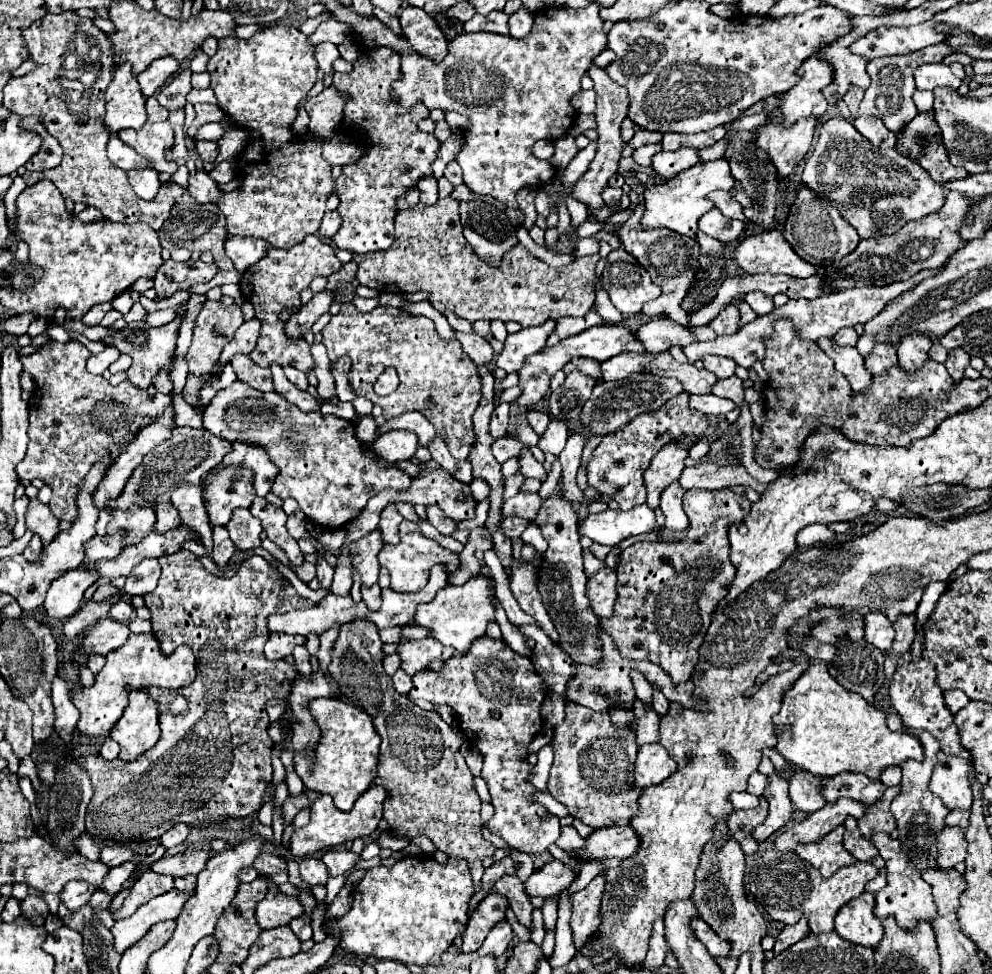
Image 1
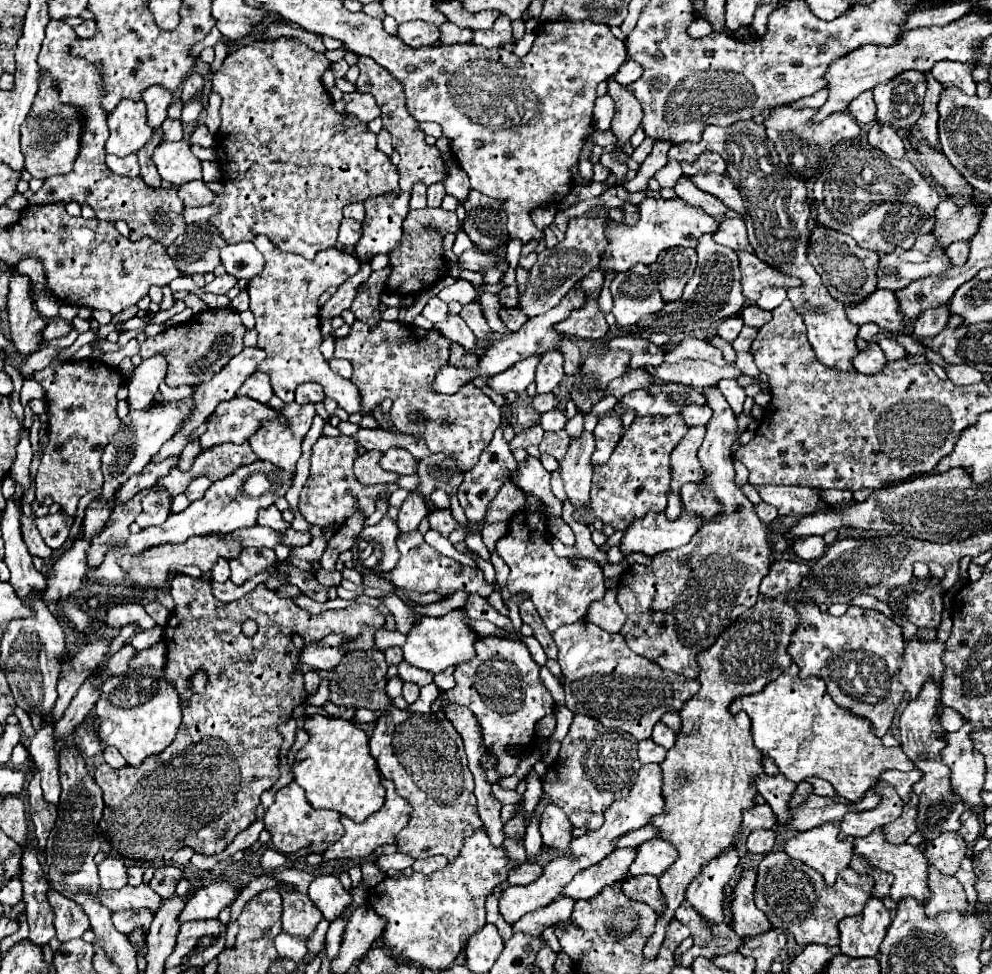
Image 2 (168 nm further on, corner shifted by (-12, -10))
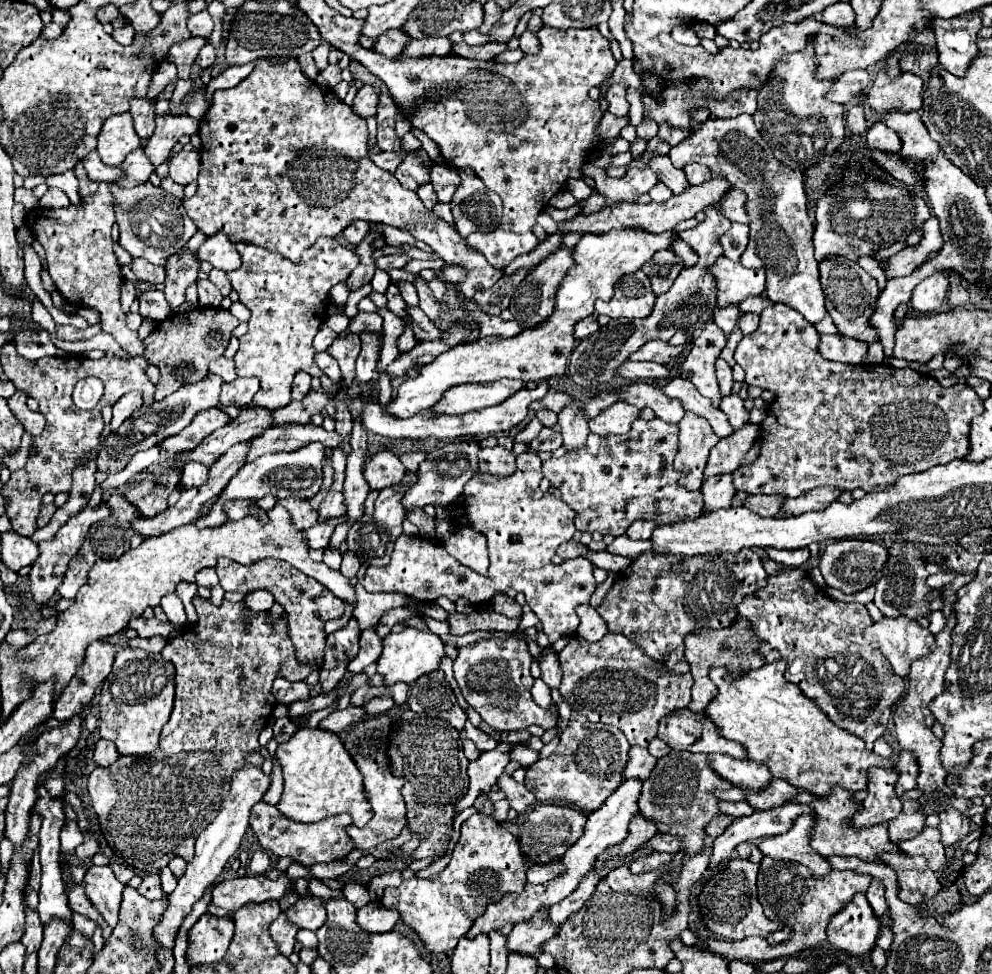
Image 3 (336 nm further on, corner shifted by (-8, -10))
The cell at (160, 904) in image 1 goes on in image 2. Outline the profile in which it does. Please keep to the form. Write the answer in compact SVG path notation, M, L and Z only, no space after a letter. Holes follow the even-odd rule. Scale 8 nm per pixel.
M212 883L202 889L198 889L192 899L186 903L184 911L180 913L180 923L192 921L192 919L214 919L220 915L220 911L236 901L242 887L232 883Z

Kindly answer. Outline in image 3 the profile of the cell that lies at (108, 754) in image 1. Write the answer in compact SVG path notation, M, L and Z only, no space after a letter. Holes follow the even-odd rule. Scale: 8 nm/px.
M100 739L100 741L96 743L94 761L96 761L98 765L102 765L102 767L110 767L118 757L120 757L120 755L118 755L118 751L116 751L116 747L114 747L112 741L104 741L104 739Z

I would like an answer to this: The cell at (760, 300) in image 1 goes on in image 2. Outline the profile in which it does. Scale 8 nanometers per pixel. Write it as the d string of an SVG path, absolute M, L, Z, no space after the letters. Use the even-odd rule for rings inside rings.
M748 305L744 307L742 311L742 321L748 325L748 327L762 327L766 321L770 319L770 311L762 311L758 309L756 305Z

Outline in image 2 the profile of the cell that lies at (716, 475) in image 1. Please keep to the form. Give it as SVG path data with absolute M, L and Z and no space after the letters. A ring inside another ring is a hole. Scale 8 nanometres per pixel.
M756 487L760 497L774 505L778 509L778 515L810 515L818 509L818 503L822 501L820 489L808 489L808 487Z

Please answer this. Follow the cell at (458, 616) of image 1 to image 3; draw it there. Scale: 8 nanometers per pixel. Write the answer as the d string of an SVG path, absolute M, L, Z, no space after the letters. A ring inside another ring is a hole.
M406 625L400 633L398 631L388 633L382 639L382 643L384 643L384 649L378 659L378 673L382 673L386 677L386 685L394 685L398 681L412 683L412 681L420 679L422 675L438 671L440 661L446 657L446 643L430 629L420 631L420 629Z

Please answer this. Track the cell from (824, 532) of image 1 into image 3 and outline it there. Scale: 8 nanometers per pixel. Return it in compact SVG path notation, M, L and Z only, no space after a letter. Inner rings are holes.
M804 547L804 549L794 549L794 551L778 551L778 549L766 549L768 551L768 557L784 567L800 567L804 565L808 559L810 559L810 551Z

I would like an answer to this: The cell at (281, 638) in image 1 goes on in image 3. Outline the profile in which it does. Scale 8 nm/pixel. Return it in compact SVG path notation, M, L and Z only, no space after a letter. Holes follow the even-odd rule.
M352 617L346 627L326 637L326 653L322 669L334 669L342 663L350 663L358 655L358 639L360 639L360 627Z

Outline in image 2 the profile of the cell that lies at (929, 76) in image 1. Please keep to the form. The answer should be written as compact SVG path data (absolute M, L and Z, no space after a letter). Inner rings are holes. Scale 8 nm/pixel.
M940 61L934 65L932 75L944 85L944 87L960 87L966 95L976 93L976 81L972 77L974 65L970 63L952 63L952 61Z

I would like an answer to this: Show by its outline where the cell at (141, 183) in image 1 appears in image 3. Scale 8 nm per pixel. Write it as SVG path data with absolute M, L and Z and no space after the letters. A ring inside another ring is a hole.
M158 115L156 117L156 131L144 145L146 157L150 159L150 163L154 167L162 165L168 159L174 143L186 133L190 133L190 135L198 133L198 129L200 129L198 121L188 115L182 115L182 117L176 117L176 115L160 117Z

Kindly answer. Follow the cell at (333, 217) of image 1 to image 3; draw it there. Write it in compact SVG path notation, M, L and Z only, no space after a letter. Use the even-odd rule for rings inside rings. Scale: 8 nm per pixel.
M354 221L342 231L342 237L350 245L358 245L366 235L368 235L368 223L366 221Z

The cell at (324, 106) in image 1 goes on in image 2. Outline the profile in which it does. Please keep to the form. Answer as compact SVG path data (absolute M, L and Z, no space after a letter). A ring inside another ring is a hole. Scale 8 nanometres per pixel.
M354 91L354 93L346 93L344 99L346 99L346 113L356 115L360 121L368 123L368 121L380 117L380 109L376 107L376 99L370 93Z

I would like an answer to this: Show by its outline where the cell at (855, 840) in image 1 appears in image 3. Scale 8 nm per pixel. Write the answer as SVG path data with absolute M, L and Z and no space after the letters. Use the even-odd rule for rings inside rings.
M872 879L868 891L866 891L866 897L868 897L868 903L870 907L874 909L874 913L878 917L882 917L886 911L888 911L888 905L886 905L886 899L884 899L884 883L880 879Z

